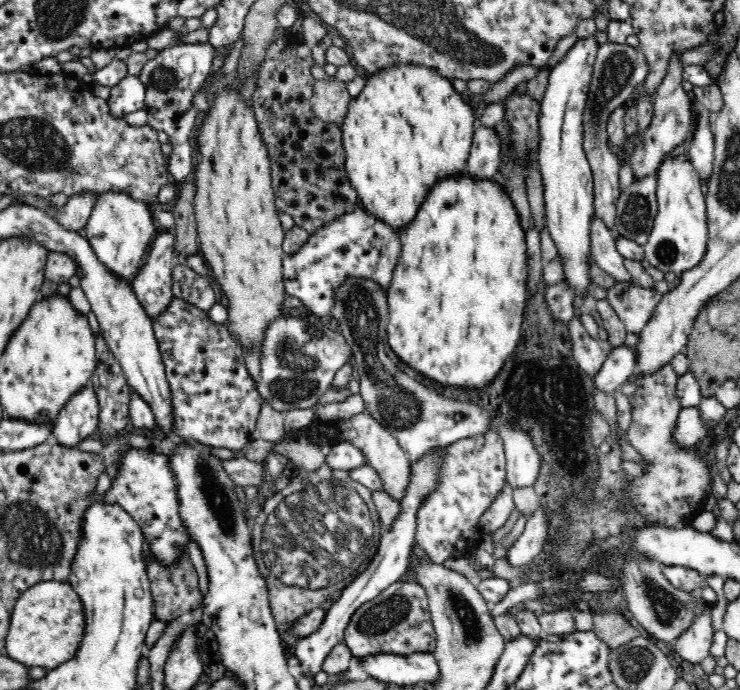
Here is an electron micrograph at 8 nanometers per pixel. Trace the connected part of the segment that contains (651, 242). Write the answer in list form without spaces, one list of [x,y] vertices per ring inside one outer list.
[[[668,159],[659,166],[657,175],[658,211],[648,241],[642,245],[643,259],[662,274],[672,273],[679,278],[696,268],[707,251],[709,227],[705,197],[700,189],[698,171],[688,161]]]

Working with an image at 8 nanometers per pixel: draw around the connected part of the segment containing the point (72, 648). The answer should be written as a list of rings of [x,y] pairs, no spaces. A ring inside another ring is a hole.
[[[42,581],[24,591],[16,601],[9,629],[5,638],[4,653],[27,668],[38,666],[46,671],[54,670],[59,664],[74,658],[78,645],[85,633],[85,612],[77,592],[68,582]]]

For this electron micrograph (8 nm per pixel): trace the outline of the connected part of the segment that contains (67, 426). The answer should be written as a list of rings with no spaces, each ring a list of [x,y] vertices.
[[[91,383],[82,385],[65,402],[53,422],[53,435],[63,446],[72,446],[98,430],[99,404]]]

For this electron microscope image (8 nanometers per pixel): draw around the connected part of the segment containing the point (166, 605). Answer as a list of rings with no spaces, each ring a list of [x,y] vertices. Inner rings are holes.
[[[146,549],[144,559],[146,559],[147,574],[149,576],[151,595],[153,598],[154,621],[159,620],[160,622],[167,623],[188,609],[196,605],[202,605],[202,598],[198,588],[198,575],[196,574],[196,569],[194,569],[192,563],[188,560],[187,549],[178,558],[178,562],[174,566],[170,566],[170,568],[159,564],[148,552],[149,549]]]

